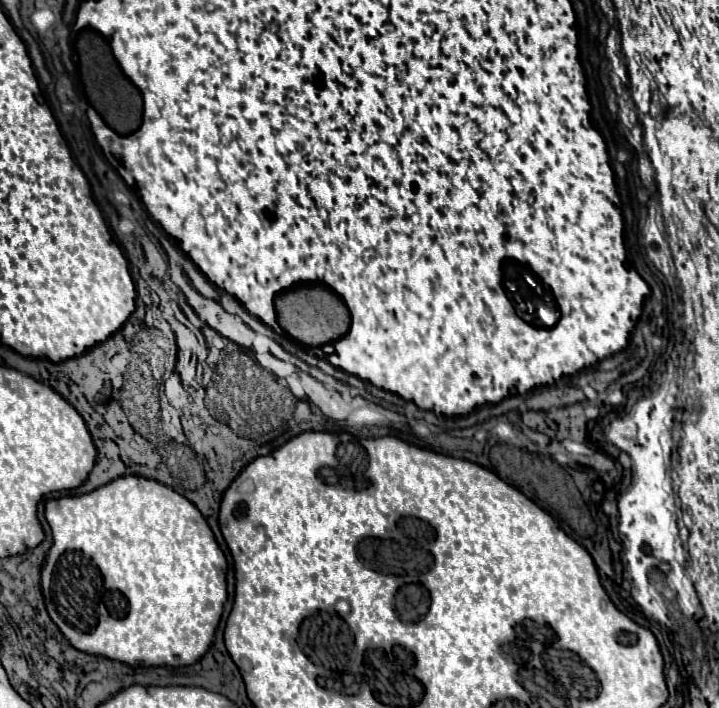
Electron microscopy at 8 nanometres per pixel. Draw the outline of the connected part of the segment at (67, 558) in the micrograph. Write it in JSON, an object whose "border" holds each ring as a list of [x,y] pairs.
{"border":[[[120,476],[82,496],[48,500],[44,516],[54,540],[42,566],[44,604],[74,648],[128,666],[188,666],[204,656],[228,596],[226,558],[192,502],[156,480]]]}

